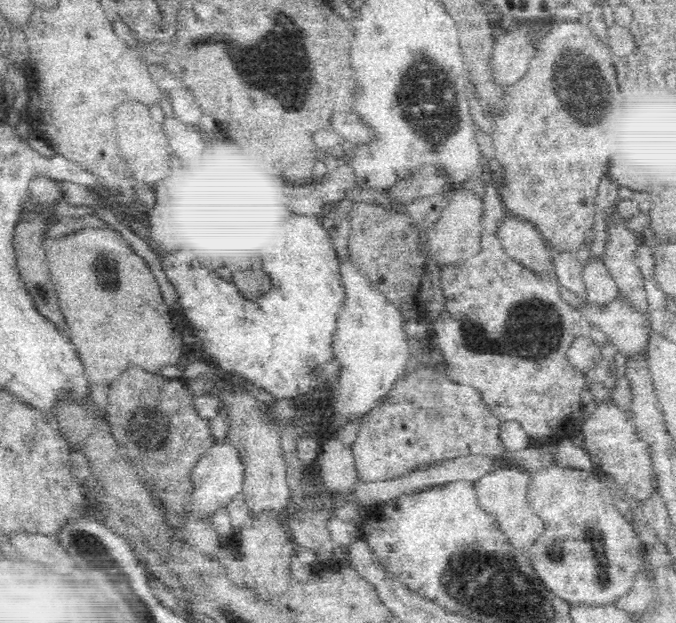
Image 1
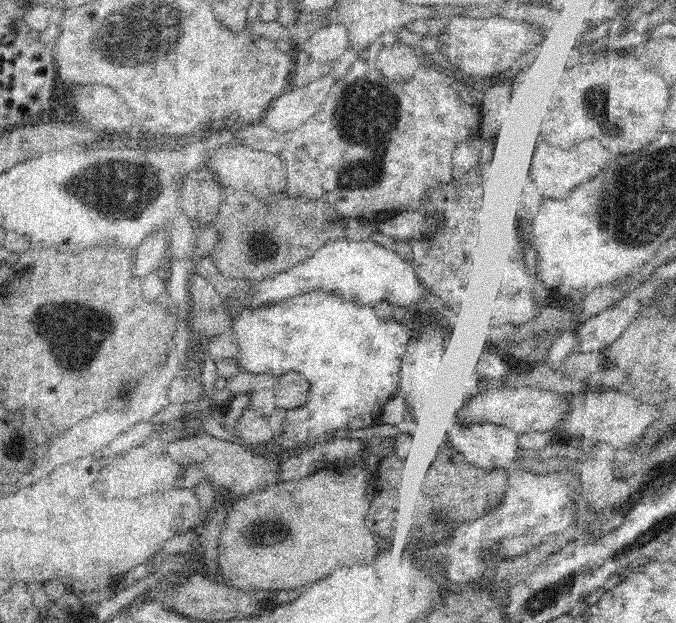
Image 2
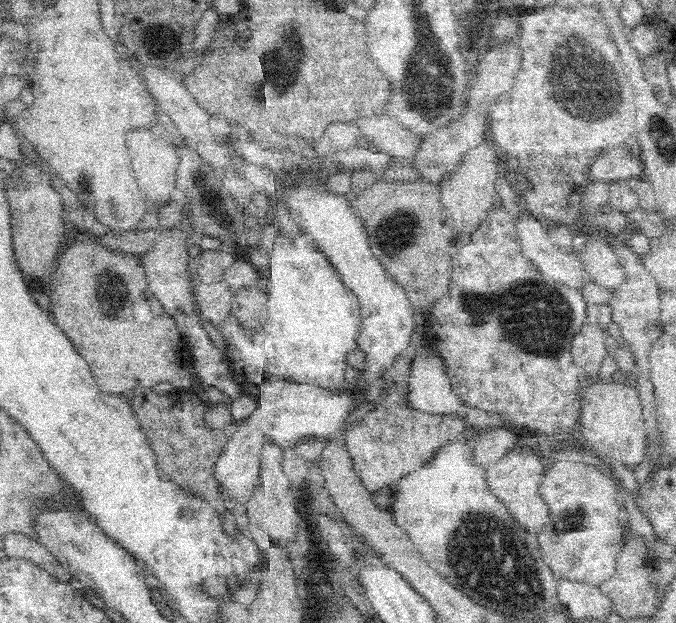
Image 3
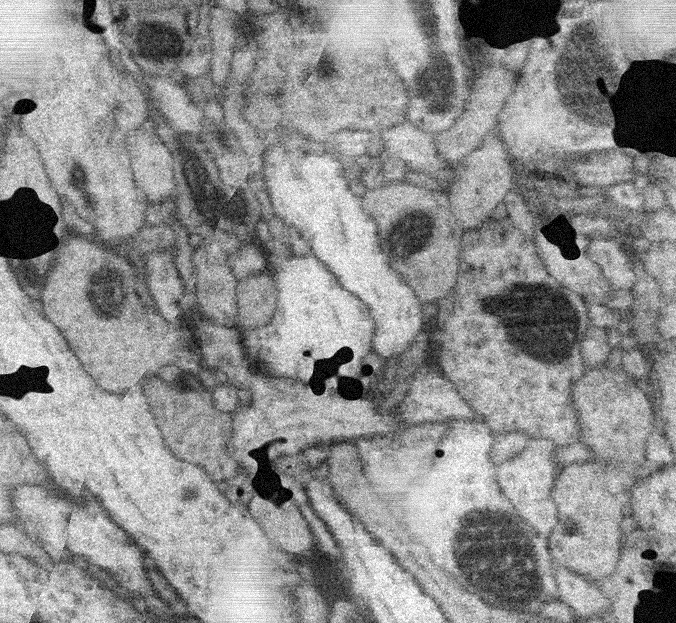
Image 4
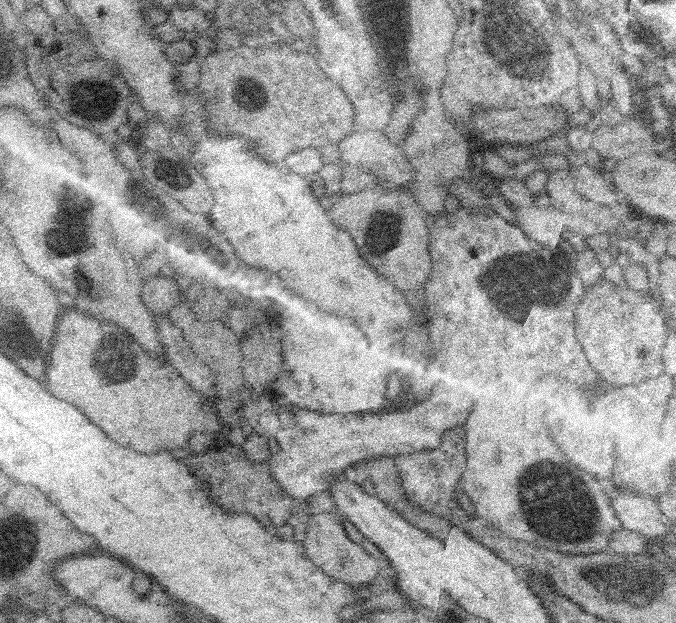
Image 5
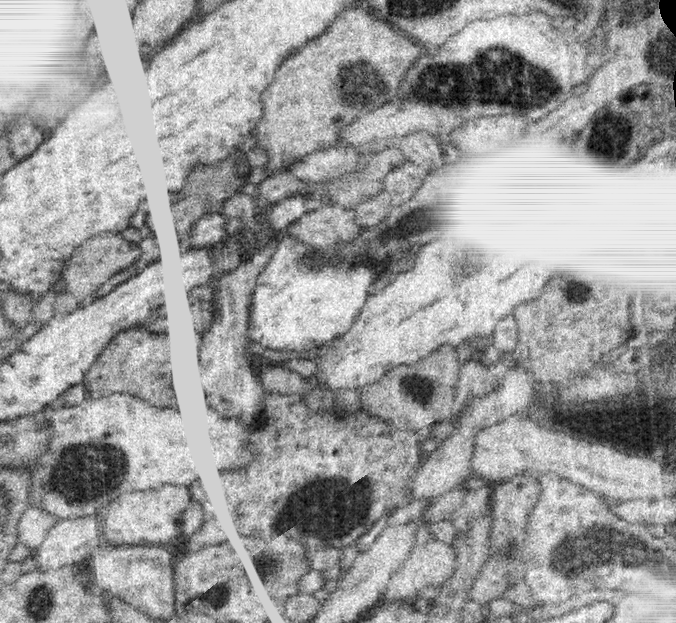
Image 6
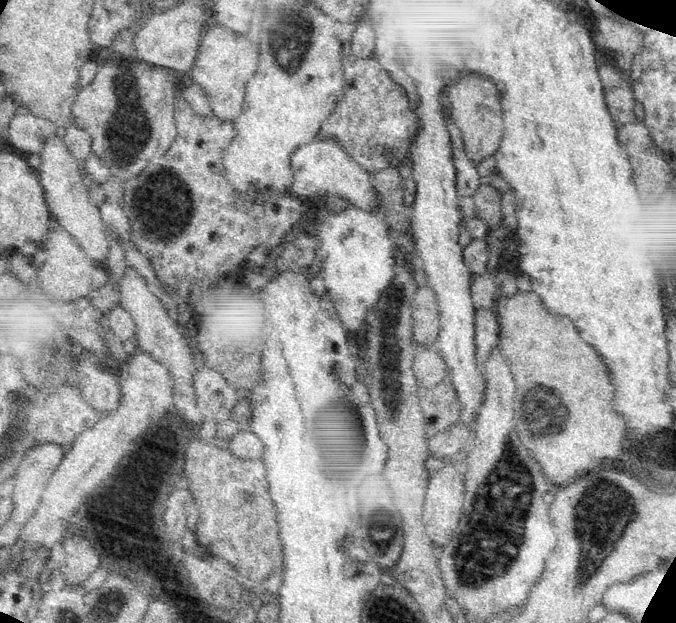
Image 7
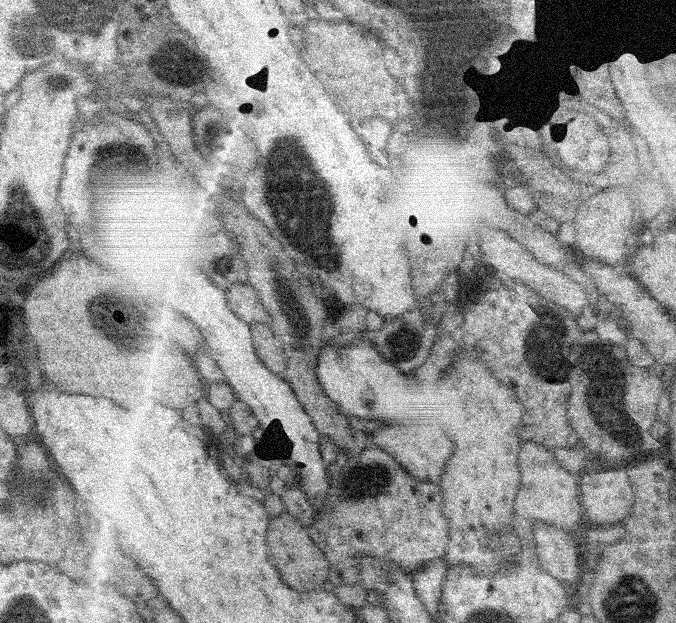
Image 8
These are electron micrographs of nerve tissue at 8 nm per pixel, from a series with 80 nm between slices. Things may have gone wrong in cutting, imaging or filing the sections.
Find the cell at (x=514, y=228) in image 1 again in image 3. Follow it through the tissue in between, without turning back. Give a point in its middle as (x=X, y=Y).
(x=532, y=236)

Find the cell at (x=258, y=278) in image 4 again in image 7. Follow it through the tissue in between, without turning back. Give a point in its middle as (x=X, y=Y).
(x=425, y=333)

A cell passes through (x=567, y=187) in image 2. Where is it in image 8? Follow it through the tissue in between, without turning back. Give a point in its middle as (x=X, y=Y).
(x=548, y=494)

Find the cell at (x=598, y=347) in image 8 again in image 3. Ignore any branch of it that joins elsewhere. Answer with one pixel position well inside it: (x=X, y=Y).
(x=611, y=417)

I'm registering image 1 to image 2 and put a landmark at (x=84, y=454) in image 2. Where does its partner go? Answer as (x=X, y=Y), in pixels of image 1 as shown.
(x=160, y=94)

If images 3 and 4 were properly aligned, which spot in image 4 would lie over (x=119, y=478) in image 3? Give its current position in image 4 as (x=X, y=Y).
(x=122, y=458)

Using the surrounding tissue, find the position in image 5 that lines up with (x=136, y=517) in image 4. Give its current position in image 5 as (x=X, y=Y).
(x=196, y=584)

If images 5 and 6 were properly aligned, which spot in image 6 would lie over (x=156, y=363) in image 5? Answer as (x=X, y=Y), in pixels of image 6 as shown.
(x=353, y=124)

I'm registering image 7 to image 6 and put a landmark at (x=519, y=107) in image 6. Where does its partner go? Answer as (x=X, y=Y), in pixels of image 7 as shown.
(x=458, y=552)

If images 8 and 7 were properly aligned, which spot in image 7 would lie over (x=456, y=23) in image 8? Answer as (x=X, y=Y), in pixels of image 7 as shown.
(x=120, y=517)

